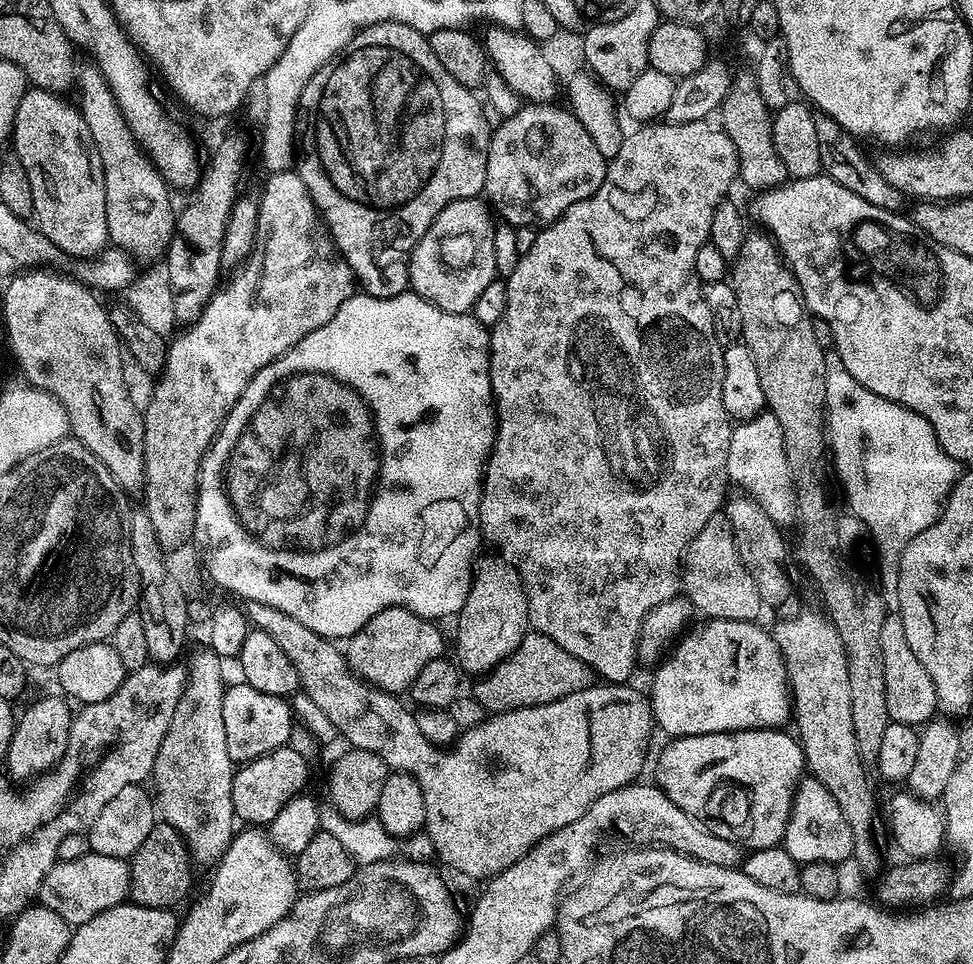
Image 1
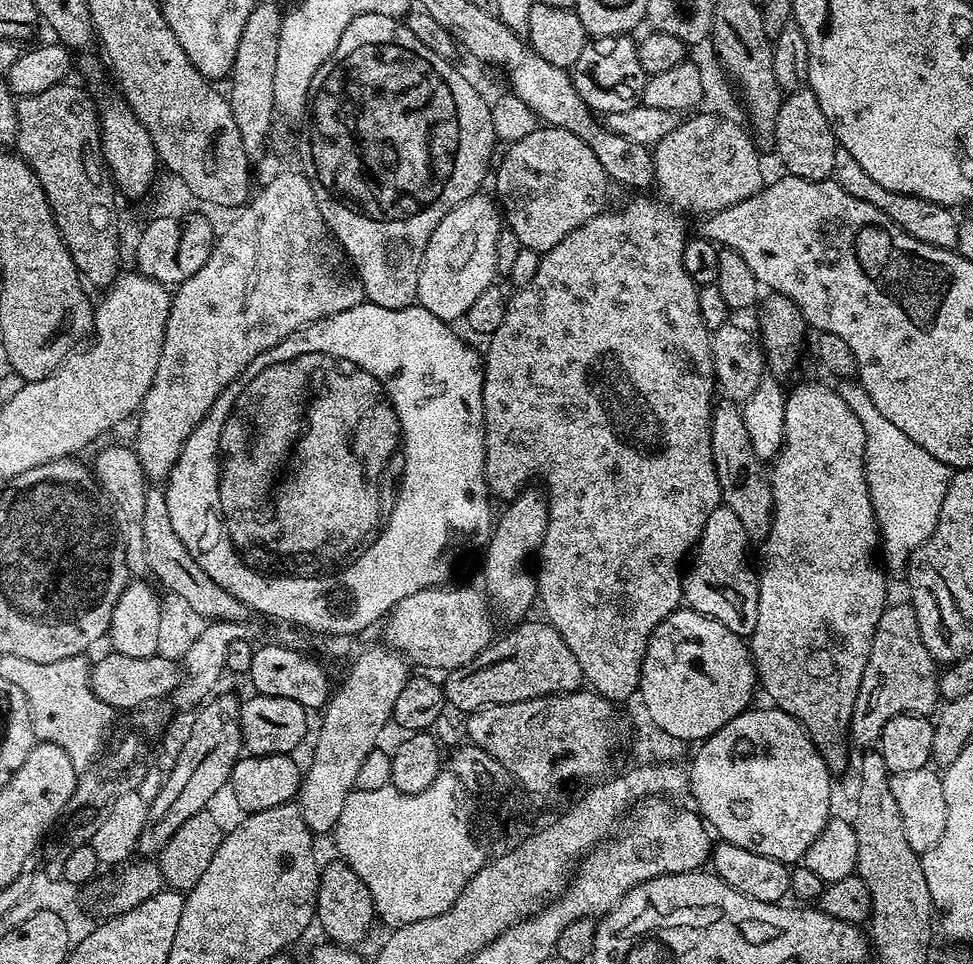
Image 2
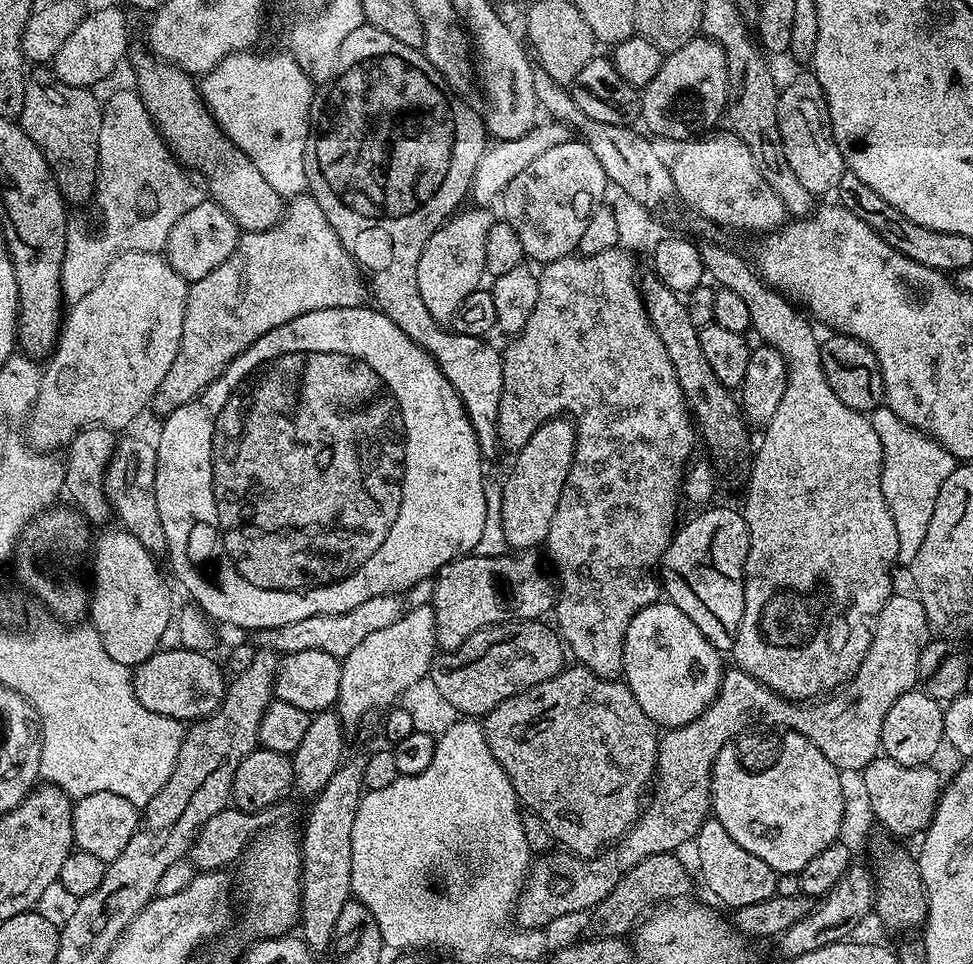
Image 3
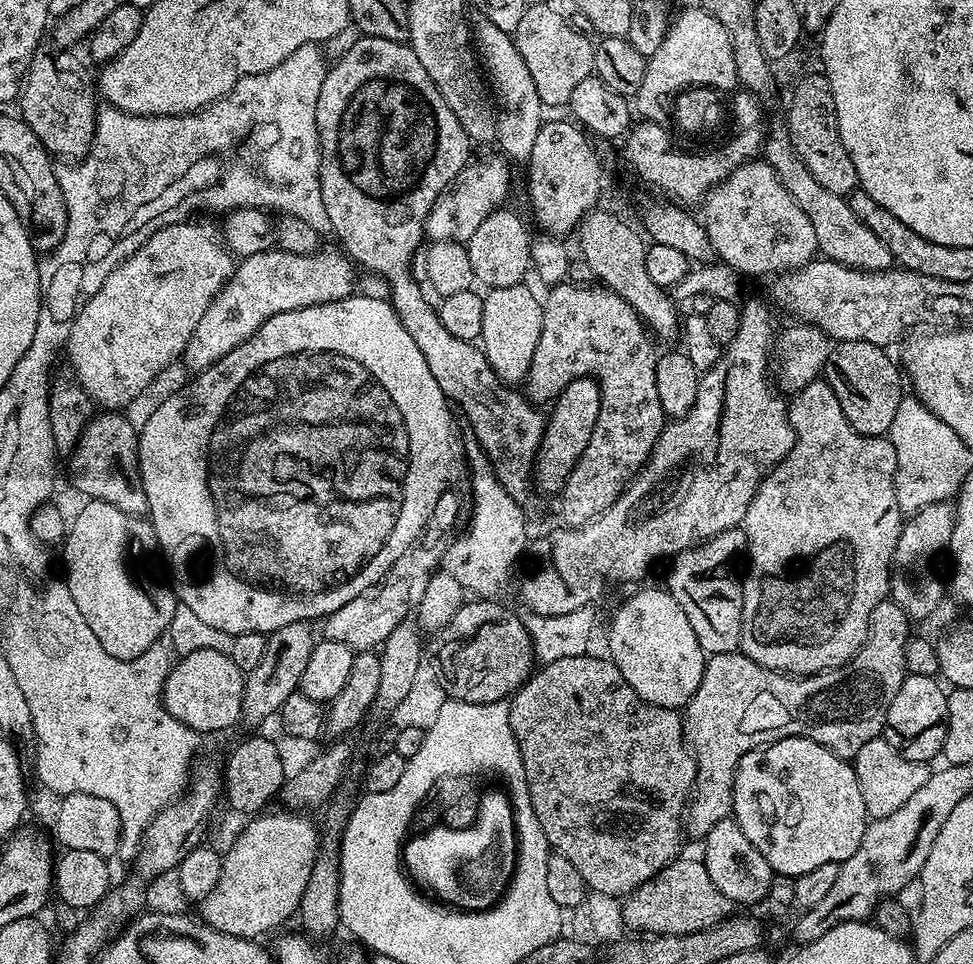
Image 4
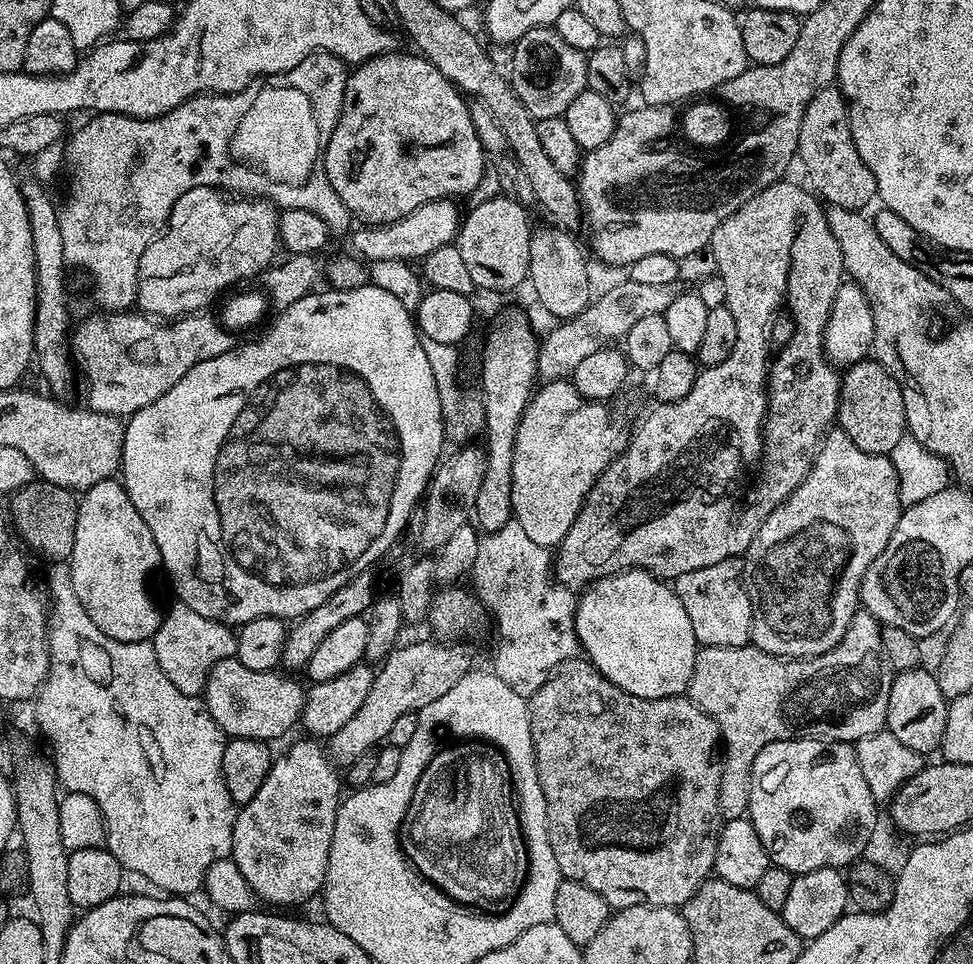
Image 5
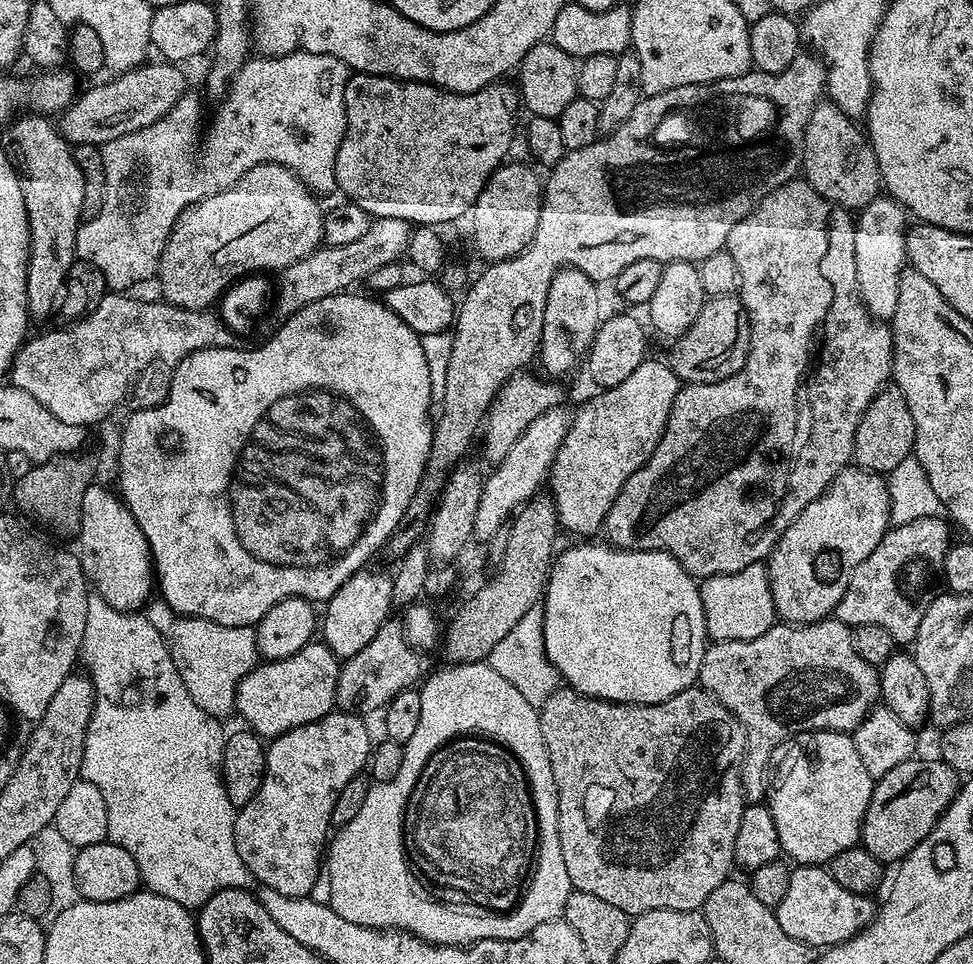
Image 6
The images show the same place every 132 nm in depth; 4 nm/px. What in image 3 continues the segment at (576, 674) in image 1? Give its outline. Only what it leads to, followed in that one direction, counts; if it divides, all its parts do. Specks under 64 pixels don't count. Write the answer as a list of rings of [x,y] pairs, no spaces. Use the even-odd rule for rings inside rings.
[[[509,620],[474,633],[470,638],[466,638],[466,642],[462,642],[462,646],[441,651],[433,659],[430,677],[437,686],[438,694],[446,698],[461,717],[483,718],[506,698],[517,696],[520,692],[538,686],[564,671],[564,656],[566,657],[566,645],[555,627],[547,628],[540,620]]]

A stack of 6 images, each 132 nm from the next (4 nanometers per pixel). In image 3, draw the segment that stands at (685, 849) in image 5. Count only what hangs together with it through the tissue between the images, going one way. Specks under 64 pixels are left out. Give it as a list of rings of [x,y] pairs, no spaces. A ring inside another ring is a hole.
[[[568,666],[554,678],[533,688],[528,688],[517,696],[506,698],[494,710],[490,710],[487,716],[483,717],[482,723],[486,742],[490,746],[490,754],[494,754],[494,758],[498,758],[502,770],[506,770],[506,774],[511,778],[521,805],[528,812],[538,814],[538,818],[542,818],[542,822],[546,822],[546,826],[552,831],[553,837],[559,843],[561,840],[564,843],[561,845],[573,856],[591,858],[605,851],[609,846],[615,845],[616,841],[639,820],[641,811],[646,804],[646,793],[656,774],[656,759],[658,758],[661,733],[658,731],[656,723],[646,714],[646,710],[642,710],[642,706],[638,706],[638,698],[634,698],[634,694],[628,689],[628,685],[624,683],[623,679],[607,680],[594,674],[589,668]]]

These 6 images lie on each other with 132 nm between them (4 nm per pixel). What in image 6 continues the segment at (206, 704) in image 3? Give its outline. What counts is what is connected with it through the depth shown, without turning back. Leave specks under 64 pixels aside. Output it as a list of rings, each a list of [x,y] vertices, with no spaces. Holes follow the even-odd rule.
[[[323,642],[307,644],[298,654],[281,660],[269,660],[257,663],[236,691],[235,711],[245,720],[247,727],[261,738],[275,738],[283,732],[294,730],[298,726],[306,726],[315,720],[321,720],[336,708],[336,687],[341,661],[326,647]]]

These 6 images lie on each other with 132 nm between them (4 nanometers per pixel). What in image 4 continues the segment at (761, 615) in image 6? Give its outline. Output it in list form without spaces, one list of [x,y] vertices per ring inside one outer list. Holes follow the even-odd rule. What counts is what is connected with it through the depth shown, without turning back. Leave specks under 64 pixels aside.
[[[735,527],[711,537],[700,544],[695,550],[687,551],[671,561],[672,569],[668,572],[666,591],[682,606],[686,618],[690,618],[690,626],[694,626],[694,634],[705,654],[722,654],[734,652],[740,646],[740,631],[742,630],[742,602],[744,601],[744,586],[741,577],[736,576],[736,568],[732,563],[736,555],[743,553],[746,548],[743,527]]]

